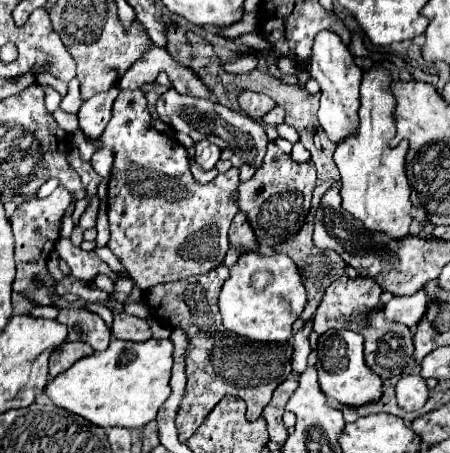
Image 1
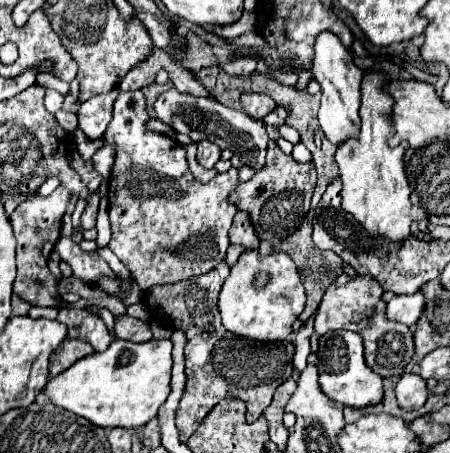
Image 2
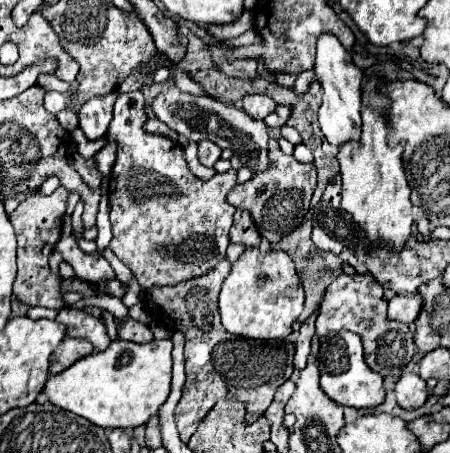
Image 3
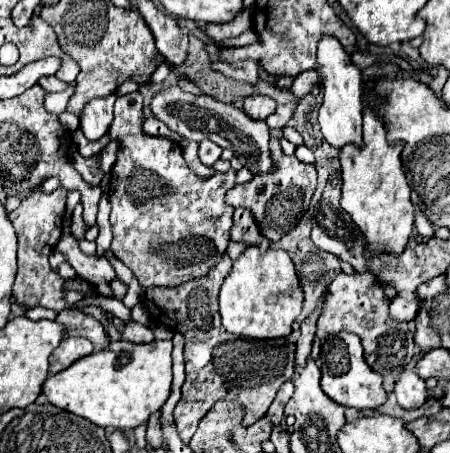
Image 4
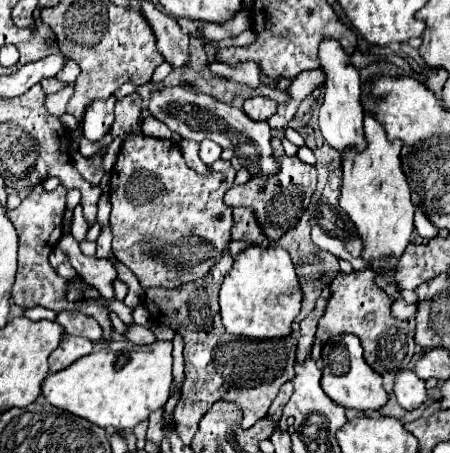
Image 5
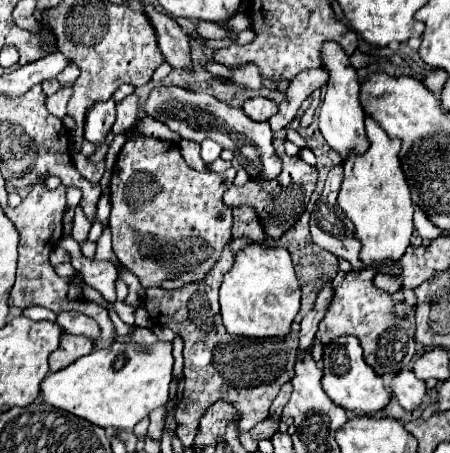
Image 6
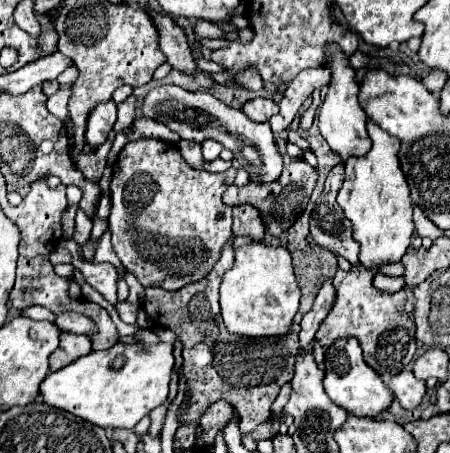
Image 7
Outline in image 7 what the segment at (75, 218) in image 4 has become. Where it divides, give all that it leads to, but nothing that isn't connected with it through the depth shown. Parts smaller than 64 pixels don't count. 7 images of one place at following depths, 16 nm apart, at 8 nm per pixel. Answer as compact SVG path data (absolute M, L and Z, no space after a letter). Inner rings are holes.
M78 210L76 212L76 226L74 226L74 240L78 244L86 244L88 236L90 236L90 228L92 228L92 222L88 220L88 216L82 210Z

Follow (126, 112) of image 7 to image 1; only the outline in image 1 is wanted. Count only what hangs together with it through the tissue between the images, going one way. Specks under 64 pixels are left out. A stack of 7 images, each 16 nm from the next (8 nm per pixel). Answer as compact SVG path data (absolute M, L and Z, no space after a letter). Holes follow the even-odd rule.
M122 90L112 106L112 118L100 138L84 136L90 144L110 148L114 164L108 182L108 222L110 240L108 248L126 268L136 286L146 292L156 284L176 282L196 274L208 274L220 264L228 252L228 230L236 212L236 188L240 184L238 168L230 168L226 174L218 174L210 184L198 184L190 172L190 158L186 148L172 136L150 128L152 116L146 106L146 98L140 90Z

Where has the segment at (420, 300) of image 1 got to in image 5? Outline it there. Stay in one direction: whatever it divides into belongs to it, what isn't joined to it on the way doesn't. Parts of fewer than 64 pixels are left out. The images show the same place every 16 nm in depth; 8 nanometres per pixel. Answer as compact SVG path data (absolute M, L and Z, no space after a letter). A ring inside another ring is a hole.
M398 298L392 304L392 316L398 320L410 320L416 316L416 302L406 302L406 298Z

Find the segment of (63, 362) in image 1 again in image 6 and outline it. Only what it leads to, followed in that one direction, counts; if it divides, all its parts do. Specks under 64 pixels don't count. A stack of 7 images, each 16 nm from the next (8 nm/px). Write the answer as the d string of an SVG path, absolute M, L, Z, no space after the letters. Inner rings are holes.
M64 332L60 346L50 354L50 372L58 372L66 368L78 358L90 354L92 350L94 350L94 344L90 340L84 340L84 336L68 336Z

